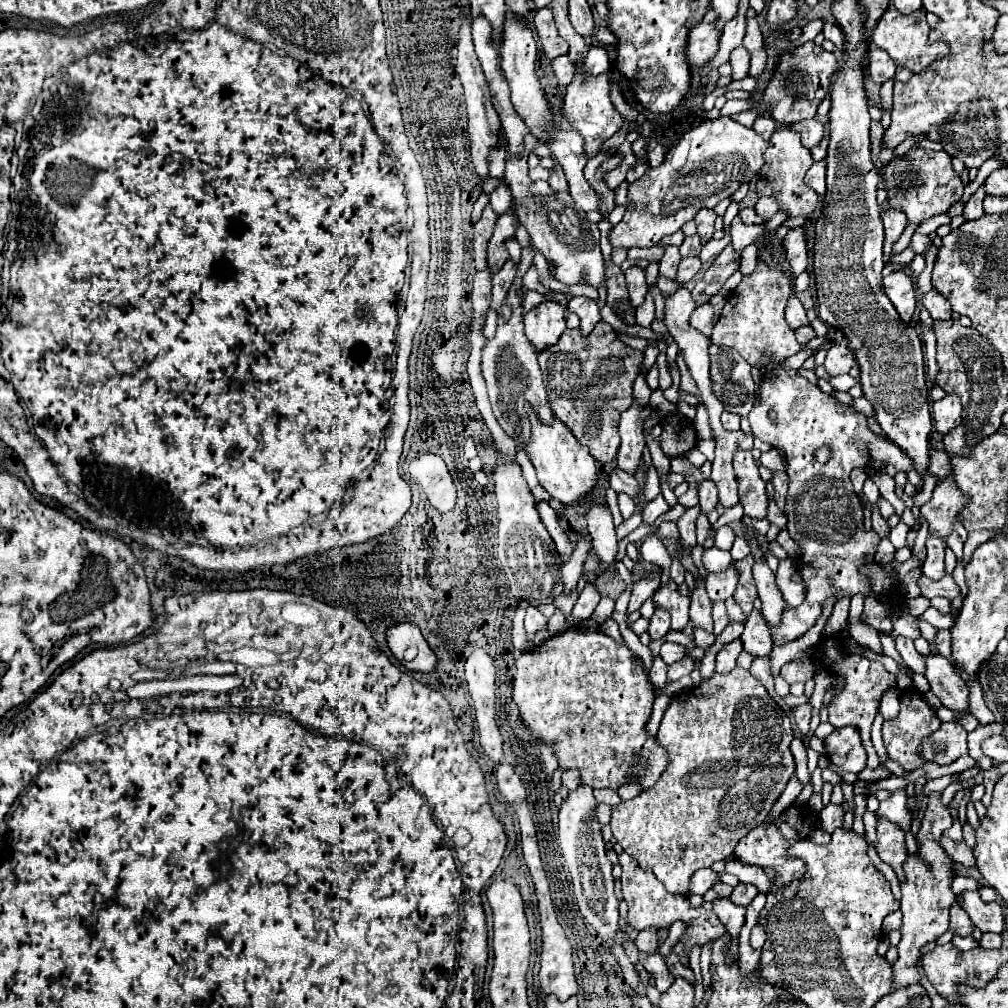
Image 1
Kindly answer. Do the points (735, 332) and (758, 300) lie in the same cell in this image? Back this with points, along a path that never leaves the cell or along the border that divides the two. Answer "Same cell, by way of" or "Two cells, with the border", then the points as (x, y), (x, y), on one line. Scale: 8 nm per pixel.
Same cell, by way of (751, 317)

